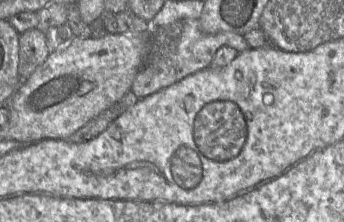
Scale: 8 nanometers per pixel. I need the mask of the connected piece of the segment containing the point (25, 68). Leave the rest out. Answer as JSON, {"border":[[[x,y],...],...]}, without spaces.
{"border":[[[38,28],[29,29],[19,35],[18,74],[22,80],[30,77],[48,57],[51,49],[45,33]]]}

